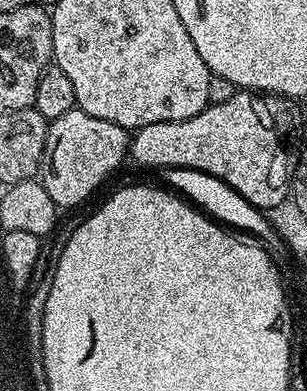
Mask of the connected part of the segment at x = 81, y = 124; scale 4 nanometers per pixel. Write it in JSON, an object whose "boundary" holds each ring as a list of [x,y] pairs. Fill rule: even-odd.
{"boundary":[[[80,108],[66,111],[48,126],[44,158],[40,160],[38,180],[50,191],[50,199],[61,210],[80,205],[130,153],[130,133],[118,123],[106,119],[94,119]]]}

